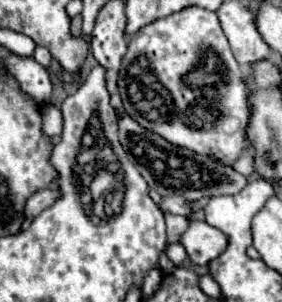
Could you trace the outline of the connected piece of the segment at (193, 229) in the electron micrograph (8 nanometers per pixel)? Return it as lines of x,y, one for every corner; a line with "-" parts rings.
192,219
188,231
182,235
182,245
196,265
208,265
214,257
226,251
228,237
206,221

